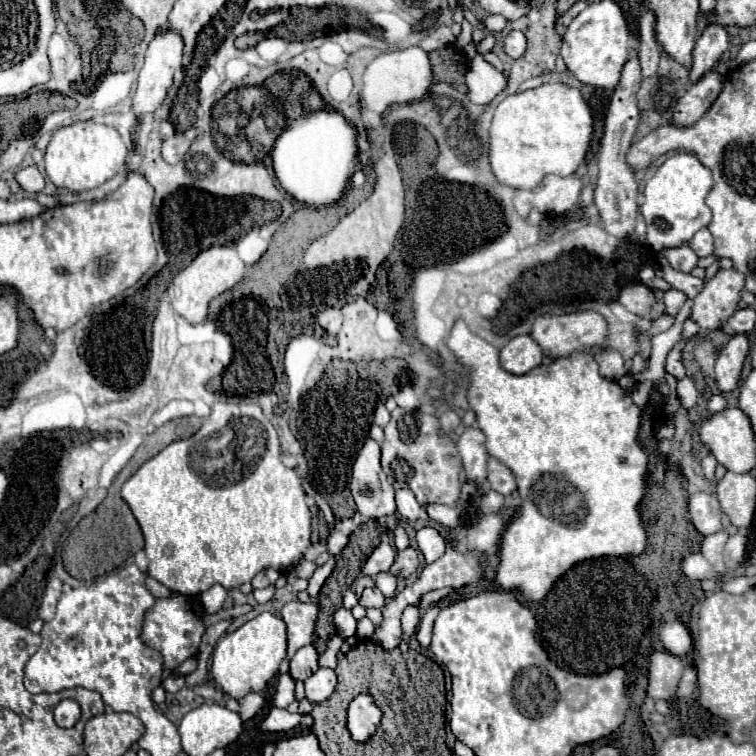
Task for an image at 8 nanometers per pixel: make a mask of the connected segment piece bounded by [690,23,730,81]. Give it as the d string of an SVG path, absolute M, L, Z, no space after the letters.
M708 23L692 51L694 63L690 71L690 81L698 81L704 73L712 71L712 67L720 61L720 57L728 51L728 47L730 41L726 29L718 23Z

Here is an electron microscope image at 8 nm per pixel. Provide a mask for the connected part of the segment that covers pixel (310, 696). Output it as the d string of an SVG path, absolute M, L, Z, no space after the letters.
M320 667L304 683L306 683L306 699L310 703L322 703L332 695L336 687L336 673L330 667Z

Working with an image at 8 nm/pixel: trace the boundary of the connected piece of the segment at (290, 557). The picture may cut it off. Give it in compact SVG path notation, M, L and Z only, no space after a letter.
M218 401L212 407L210 417L206 419L206 423L200 427L200 431L188 439L180 439L170 443L166 449L162 449L156 457L152 457L150 461L146 461L124 485L122 485L122 499L130 505L132 513L136 515L144 539L146 539L146 555L150 559L148 565L148 573L158 579L160 583L164 583L170 591L178 591L186 597L196 597L204 591L208 591L212 585L220 583L226 589L234 589L240 587L246 581L252 581L252 577L256 573L260 573L262 569L278 569L278 571L288 571L298 559L302 559L310 547L310 533L312 533L312 513L306 505L306 491L302 487L302 479L294 469L288 469L282 465L280 461L280 439L278 433L274 429L274 425L268 421L268 417L264 415L264 411L260 409L260 405L256 403L224 403Z

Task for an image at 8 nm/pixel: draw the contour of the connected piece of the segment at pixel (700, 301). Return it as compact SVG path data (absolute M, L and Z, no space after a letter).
M720 269L706 281L702 293L694 299L690 319L700 325L702 331L718 329L738 309L740 293L744 289L744 277L736 269Z

